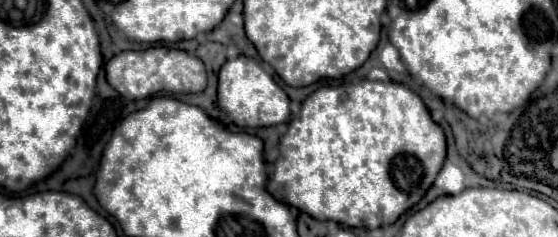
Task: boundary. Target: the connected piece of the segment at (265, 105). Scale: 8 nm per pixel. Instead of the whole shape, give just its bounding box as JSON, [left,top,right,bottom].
[217,55,289,127]

